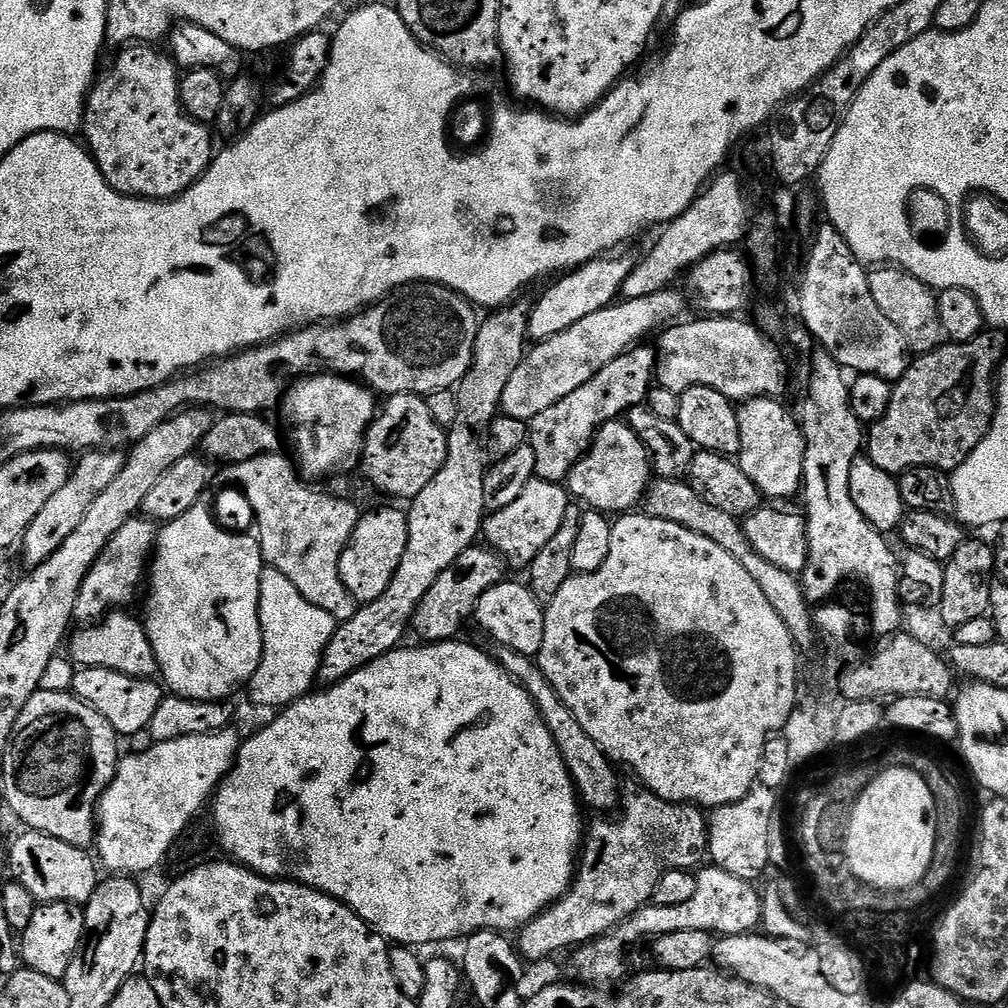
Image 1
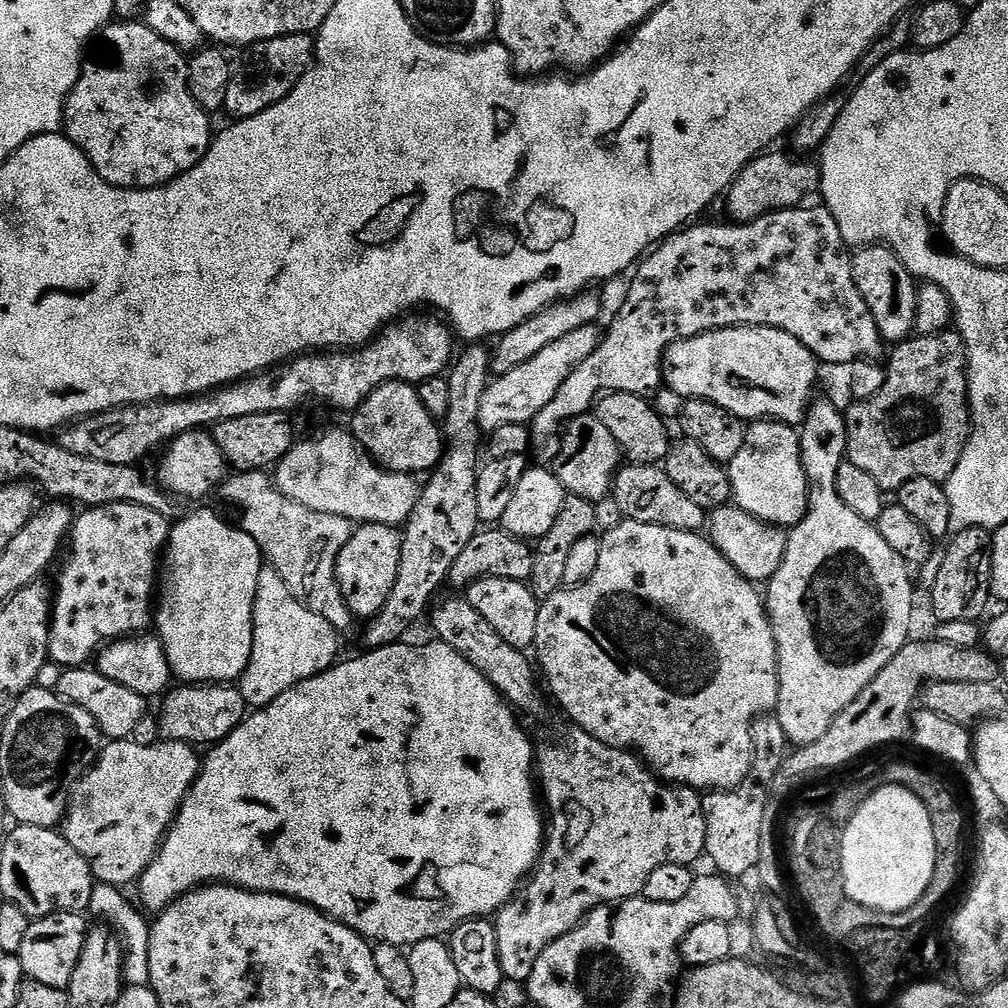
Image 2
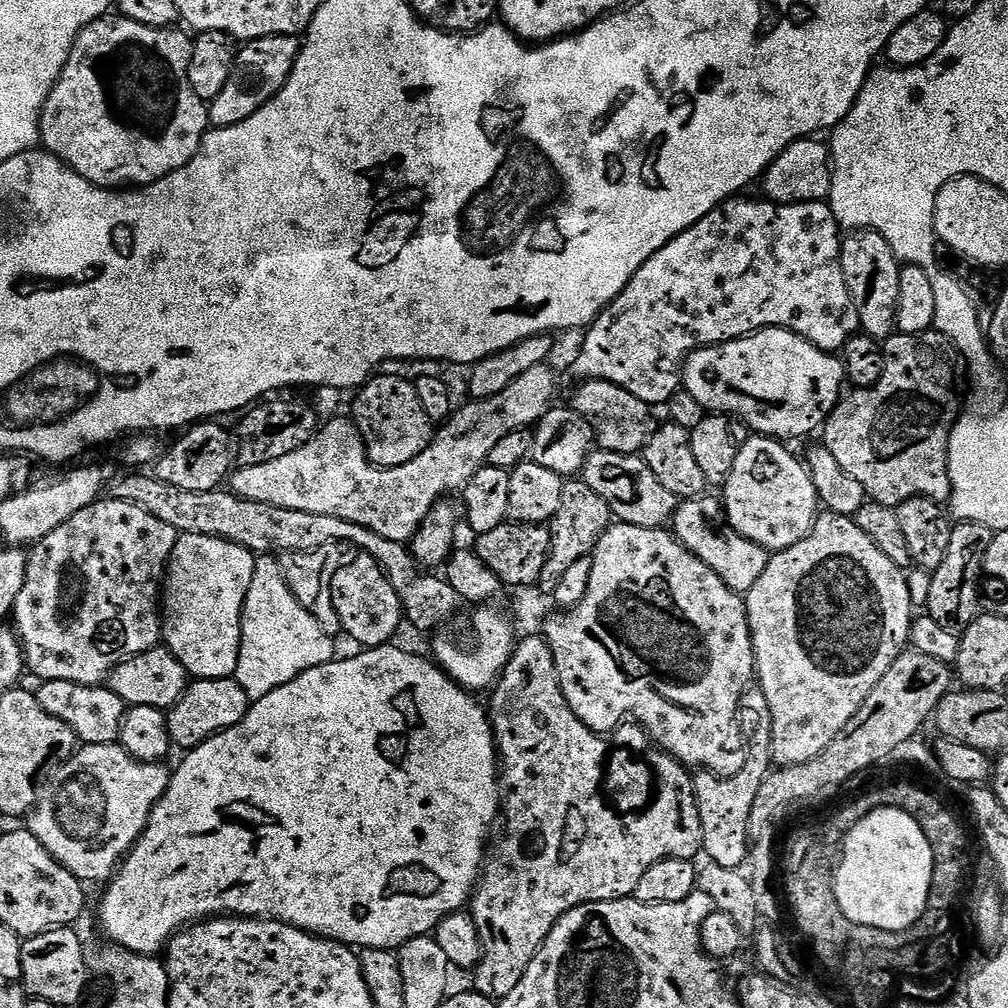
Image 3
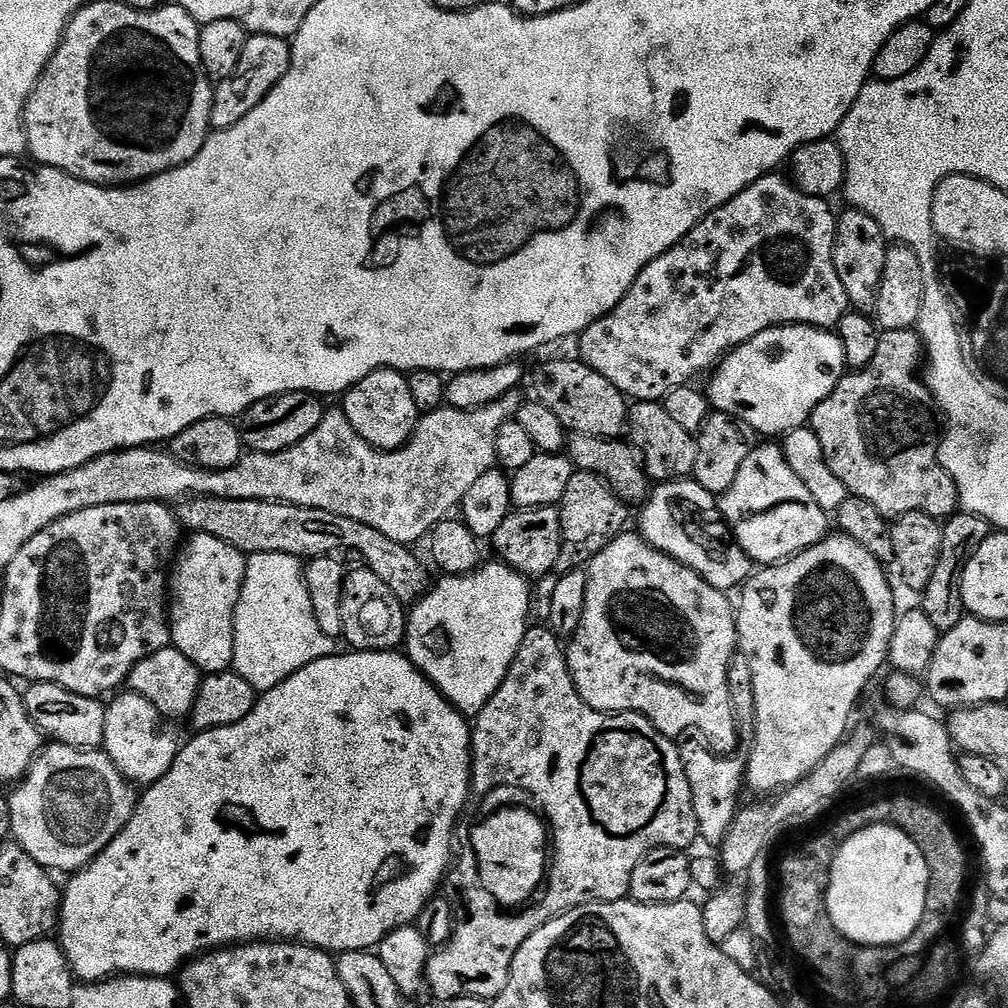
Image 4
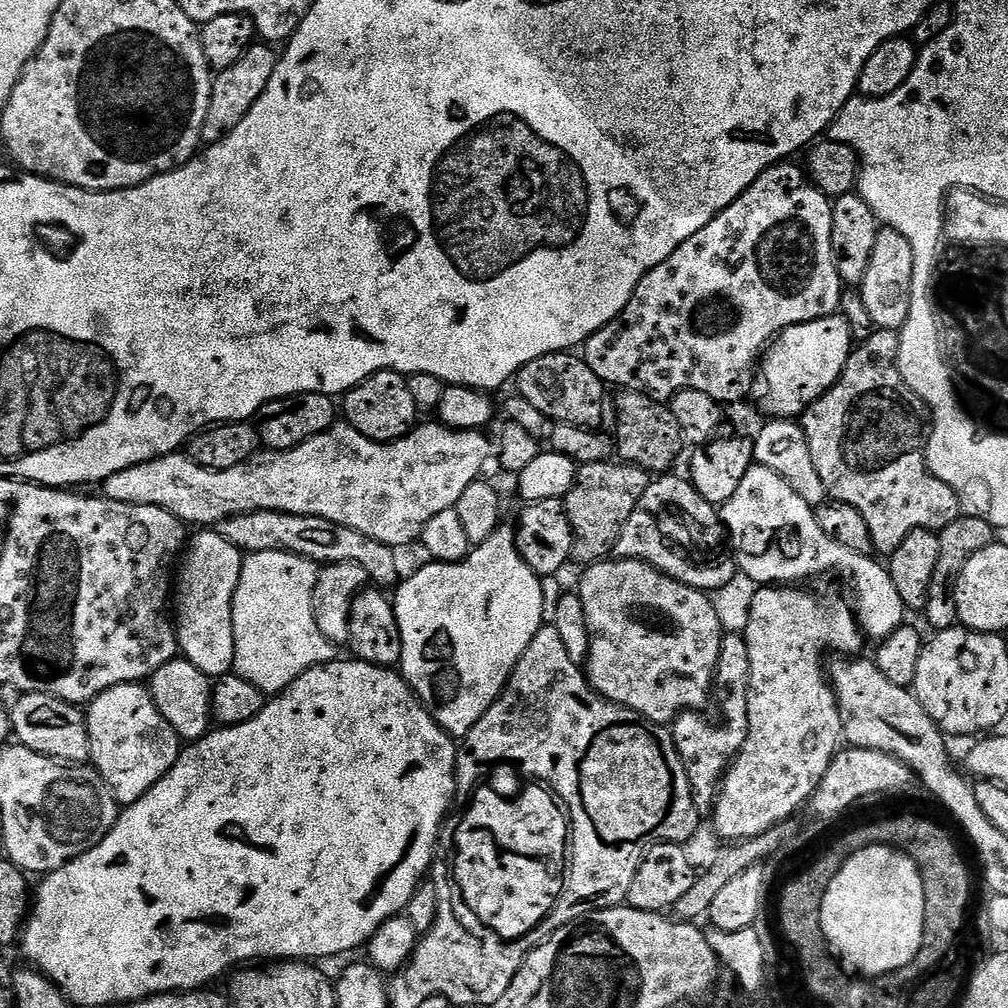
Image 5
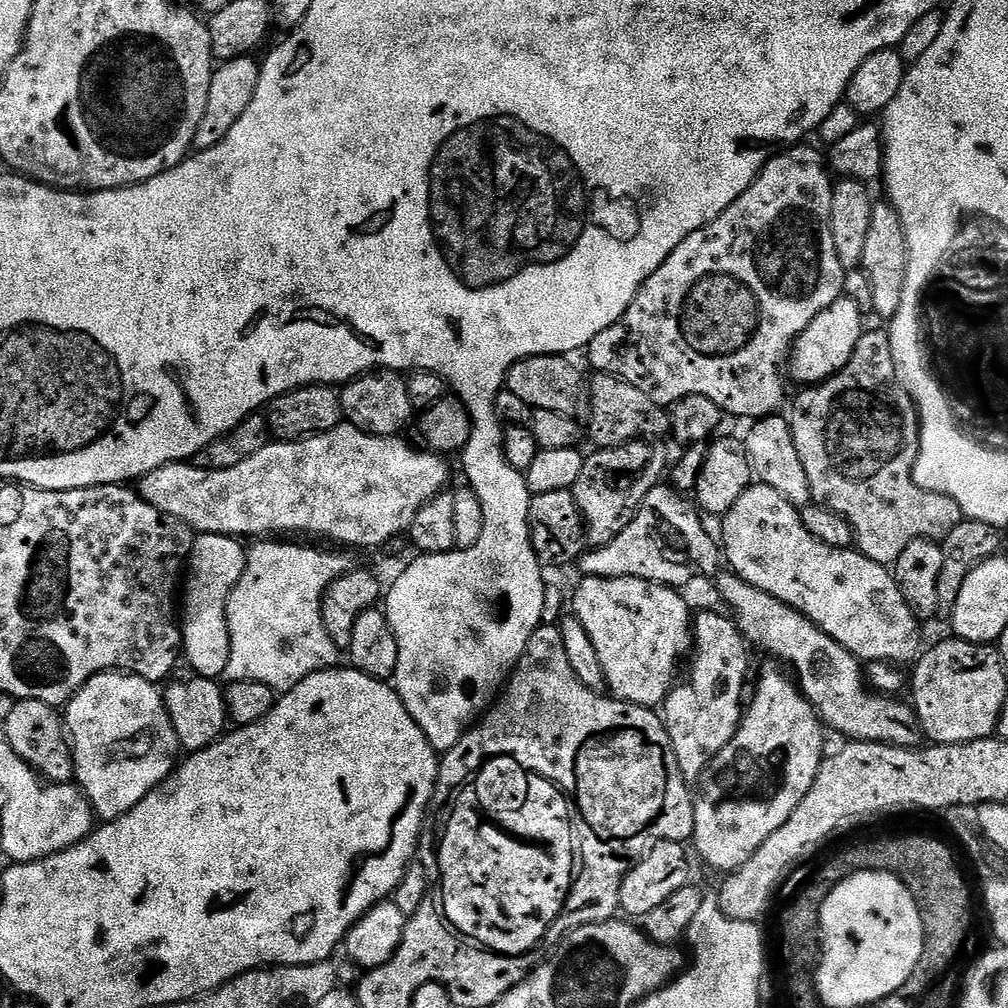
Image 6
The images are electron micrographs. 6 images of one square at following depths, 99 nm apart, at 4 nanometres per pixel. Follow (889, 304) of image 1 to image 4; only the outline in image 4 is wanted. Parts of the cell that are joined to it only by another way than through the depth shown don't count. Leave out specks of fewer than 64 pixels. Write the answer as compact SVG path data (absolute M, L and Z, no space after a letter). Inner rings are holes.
M849 207L848 212L840 212L836 221L836 245L834 246L834 266L838 270L838 278L842 278L842 286L848 295L849 305L855 311L865 314L871 313L876 307L876 299L878 298L878 290L882 282L882 270L886 270L886 254L890 247L890 241L885 236L882 226L878 226L878 222L874 222L874 218L870 218L870 214L866 214L862 210Z

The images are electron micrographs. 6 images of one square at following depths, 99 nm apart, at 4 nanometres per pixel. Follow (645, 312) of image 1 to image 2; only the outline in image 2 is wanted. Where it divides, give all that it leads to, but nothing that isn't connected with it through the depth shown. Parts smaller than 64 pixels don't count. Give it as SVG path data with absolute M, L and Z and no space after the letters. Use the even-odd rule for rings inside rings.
M593 326L574 330L574 334L566 334L566 338L558 338L558 342L553 342L551 346L546 346L546 350L541 350L535 358L530 358L530 362L522 362L522 366L514 366L506 374L496 376L491 381L482 394L482 406L478 406L477 424L485 433L498 430L498 426L510 426L511 424L528 424L542 410L542 406L547 406L550 398L558 394L566 378L570 378L572 371L594 350L602 339L602 332L599 327Z

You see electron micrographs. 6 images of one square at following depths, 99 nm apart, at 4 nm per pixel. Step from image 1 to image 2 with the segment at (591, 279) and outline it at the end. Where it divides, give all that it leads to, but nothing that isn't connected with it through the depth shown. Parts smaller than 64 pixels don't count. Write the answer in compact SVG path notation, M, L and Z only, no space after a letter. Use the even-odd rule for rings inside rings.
M585 290L578 296L570 300L559 300L548 308L543 308L538 314L526 318L514 330L505 332L499 337L492 358L492 370L496 376L506 374L514 370L514 366L522 366L522 362L530 362L530 358L535 358L541 350L546 350L546 346L551 346L553 342L558 342L558 338L566 338L566 334L574 334L574 330L593 327L600 316L600 296L596 290Z

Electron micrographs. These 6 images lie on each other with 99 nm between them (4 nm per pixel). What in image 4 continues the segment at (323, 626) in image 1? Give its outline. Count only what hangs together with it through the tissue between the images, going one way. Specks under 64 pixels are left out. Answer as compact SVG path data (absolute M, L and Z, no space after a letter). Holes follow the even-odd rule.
M254 552L247 557L247 562L244 585L238 594L238 602L234 610L234 654L232 655L232 668L239 676L246 678L246 682L250 682L250 686L254 686L257 693L263 694L274 686L286 682L286 678L290 678L298 670L310 666L310 662L318 662L327 656L337 655L338 648L336 648L337 641L333 637L322 634L322 626L318 626L318 618L314 618L314 606L310 602L306 568L302 563L301 557L291 556L290 554L258 554Z

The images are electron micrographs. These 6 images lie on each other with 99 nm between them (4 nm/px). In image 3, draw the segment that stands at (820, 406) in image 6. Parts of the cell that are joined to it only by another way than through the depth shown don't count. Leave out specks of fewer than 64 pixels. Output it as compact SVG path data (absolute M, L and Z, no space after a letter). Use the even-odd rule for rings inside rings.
M929 330L922 334L906 334L901 332L893 334L883 341L884 357L886 358L886 370L882 370L882 378L878 378L878 382L872 388L858 388L848 393L837 404L835 410L828 415L822 429L823 447L830 450L830 454L834 454L834 462L838 462L838 466L842 466L842 470L846 470L846 474L850 474L850 478L854 478L862 485L865 497L868 500L876 500L882 506L890 506L897 508L902 502L906 502L915 496L925 496L931 500L941 502L951 501L952 483L950 482L950 470L948 469L948 451L950 450L950 434L952 427L956 424L956 418L962 411L961 401L956 401L956 372L952 369L952 356L954 357L954 345L952 341L947 340L942 333L935 330Z

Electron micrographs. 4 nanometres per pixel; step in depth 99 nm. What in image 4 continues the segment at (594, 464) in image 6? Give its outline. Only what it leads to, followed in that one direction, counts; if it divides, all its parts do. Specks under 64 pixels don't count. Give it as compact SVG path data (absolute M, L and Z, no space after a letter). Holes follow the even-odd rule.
M573 471L566 494L559 505L562 518L562 550L555 566L557 573L572 572L584 568L609 542L625 531L629 505L625 504L603 476L594 472Z

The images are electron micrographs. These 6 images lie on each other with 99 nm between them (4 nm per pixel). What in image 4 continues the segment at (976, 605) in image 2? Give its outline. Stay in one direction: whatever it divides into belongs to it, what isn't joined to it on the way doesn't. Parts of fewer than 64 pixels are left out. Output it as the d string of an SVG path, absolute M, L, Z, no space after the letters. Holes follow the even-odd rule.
M963 510L957 511L956 515L949 516L943 521L942 527L942 554L938 558L938 566L934 566L934 578L930 578L930 586L926 586L922 593L922 611L930 622L940 633L949 632L958 622L965 618L964 603L962 602L962 574L966 570L966 562L970 562L972 555L986 542L986 538L991 536L994 529L978 514L970 514Z

